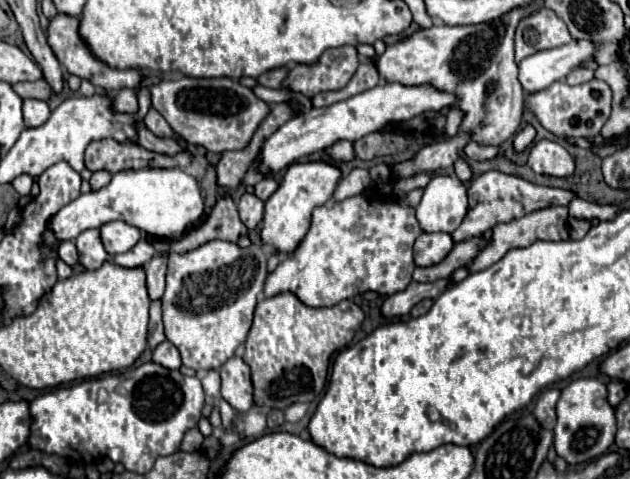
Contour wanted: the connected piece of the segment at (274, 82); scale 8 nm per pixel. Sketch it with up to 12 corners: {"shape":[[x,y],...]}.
{"shape":[[278,67],[258,77],[262,87],[280,89],[288,69]]}

